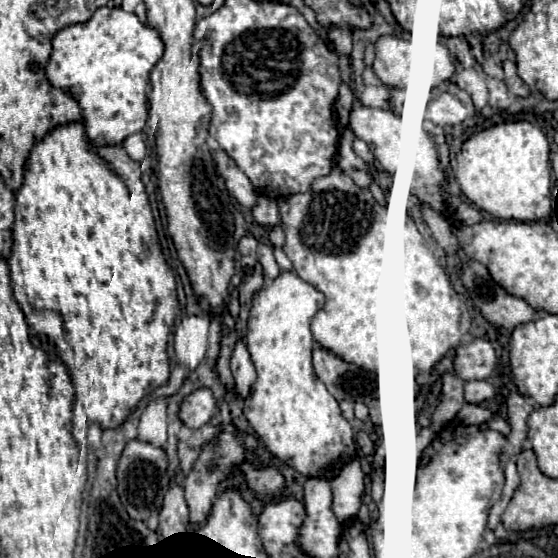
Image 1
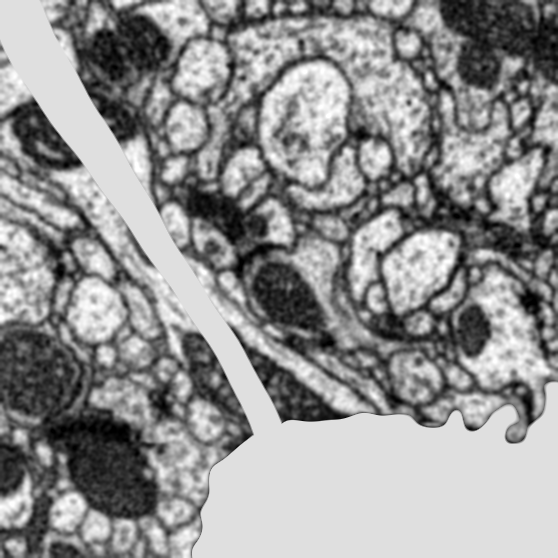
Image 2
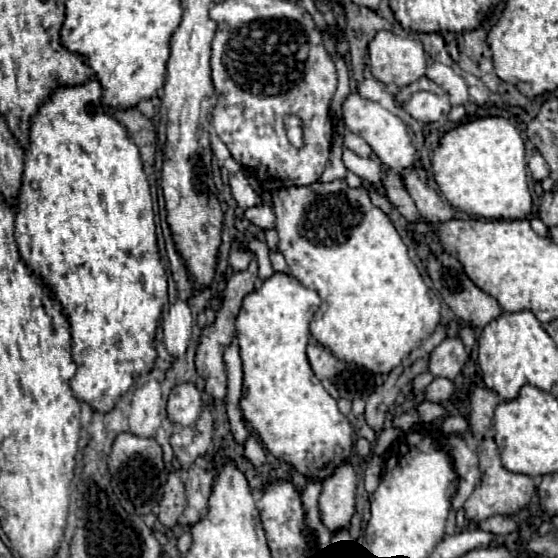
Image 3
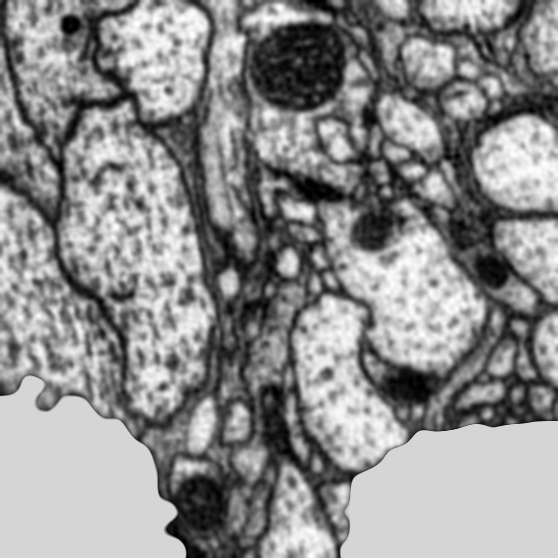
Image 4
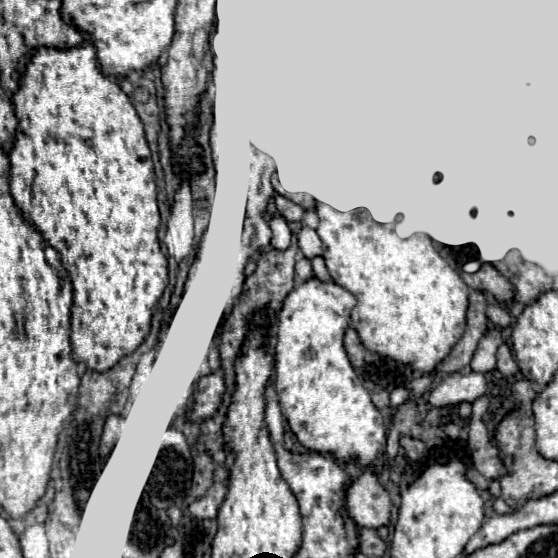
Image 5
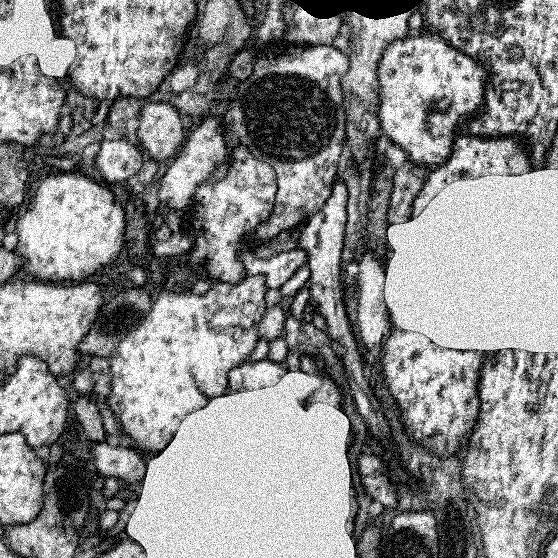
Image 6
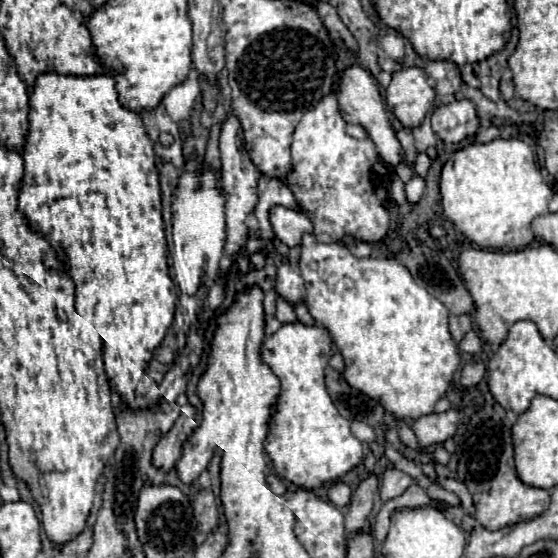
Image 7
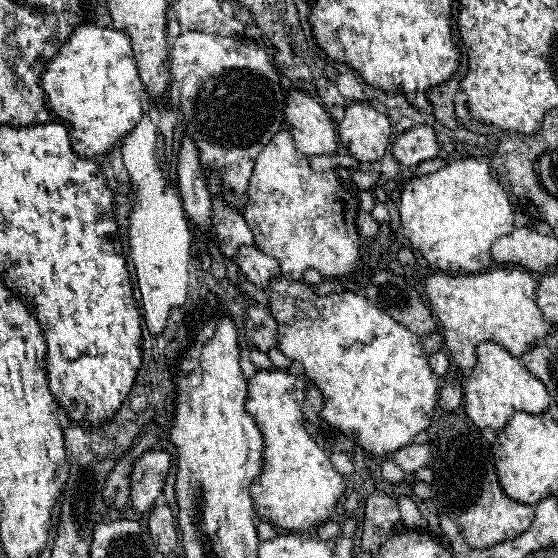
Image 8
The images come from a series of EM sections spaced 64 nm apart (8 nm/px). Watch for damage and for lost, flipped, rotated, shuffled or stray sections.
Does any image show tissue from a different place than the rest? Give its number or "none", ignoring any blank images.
2

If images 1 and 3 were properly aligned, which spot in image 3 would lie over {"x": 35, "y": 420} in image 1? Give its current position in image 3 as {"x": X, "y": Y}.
{"x": 36, "y": 387}

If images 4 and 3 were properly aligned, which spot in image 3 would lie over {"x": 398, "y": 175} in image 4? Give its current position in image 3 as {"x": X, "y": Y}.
{"x": 358, "y": 171}

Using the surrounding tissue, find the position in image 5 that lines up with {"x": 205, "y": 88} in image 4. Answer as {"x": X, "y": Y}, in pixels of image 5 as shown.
{"x": 168, "y": 48}

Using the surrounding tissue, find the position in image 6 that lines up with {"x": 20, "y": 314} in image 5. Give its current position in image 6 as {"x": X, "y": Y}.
{"x": 527, "y": 409}

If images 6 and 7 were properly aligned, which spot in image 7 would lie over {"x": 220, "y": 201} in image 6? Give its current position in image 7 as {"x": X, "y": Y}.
{"x": 347, "y": 158}

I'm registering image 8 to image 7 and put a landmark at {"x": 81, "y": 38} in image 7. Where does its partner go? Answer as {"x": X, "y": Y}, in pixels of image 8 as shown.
{"x": 32, "y": 94}

